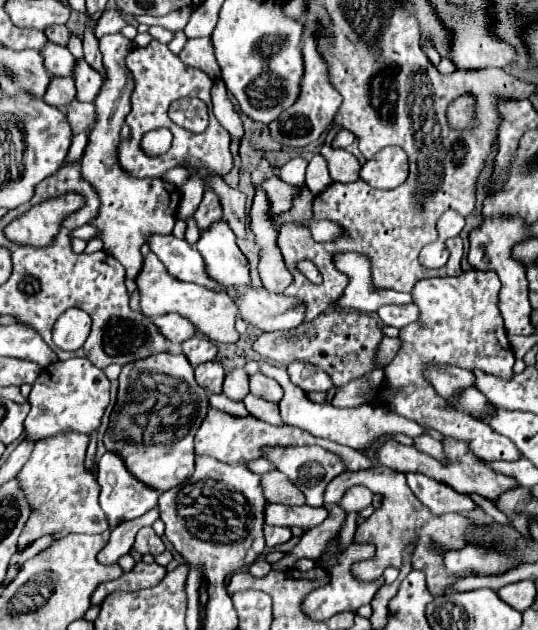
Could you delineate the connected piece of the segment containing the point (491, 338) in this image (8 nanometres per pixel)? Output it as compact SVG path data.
M463 271L459 277L435 277L421 279L411 295L413 303L419 307L419 319L399 329L401 349L395 359L385 367L383 385L391 393L387 399L387 409L421 423L423 427L437 429L443 435L455 441L463 441L469 449L481 459L519 459L517 447L513 443L495 433L489 425L479 423L477 419L453 409L445 399L437 395L429 379L425 377L425 369L429 363L433 365L453 365L461 369L481 369L487 375L495 375L499 379L511 379L513 373L513 349L507 339L507 331L503 327L503 317L499 311L499 279L493 271Z

